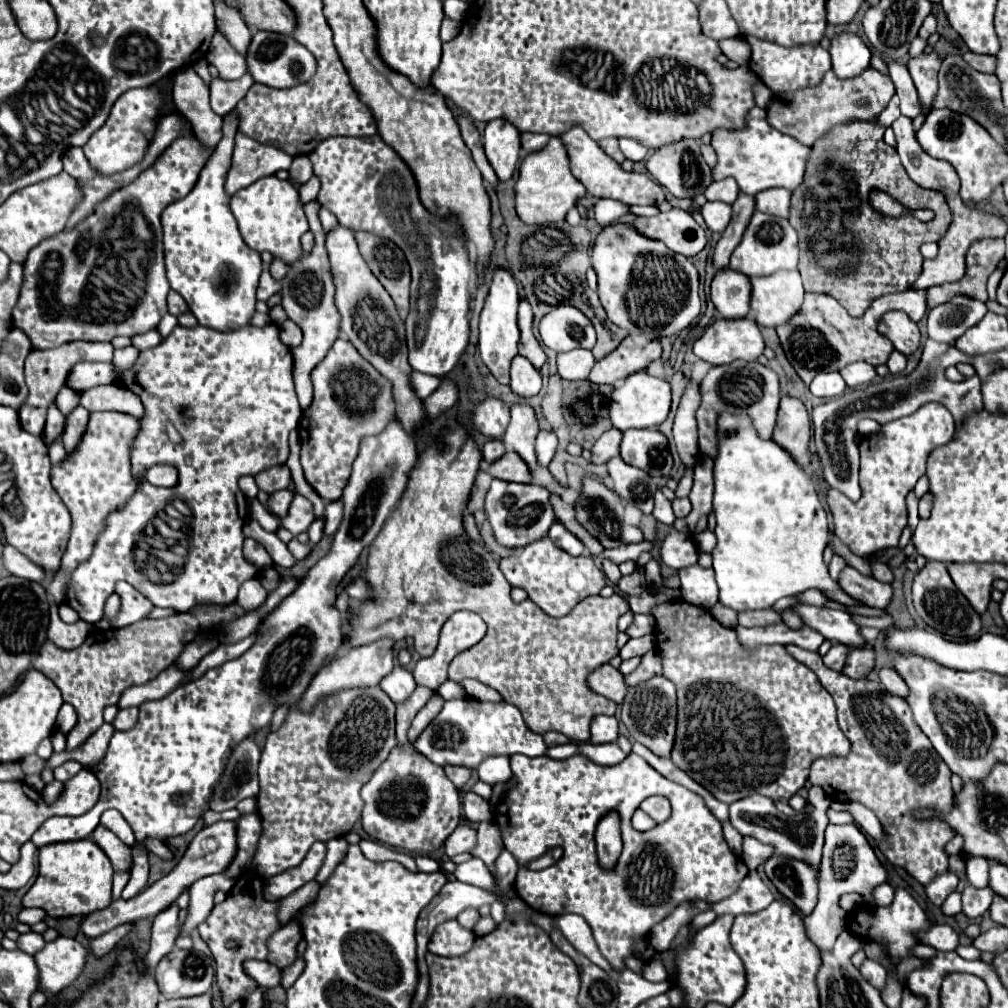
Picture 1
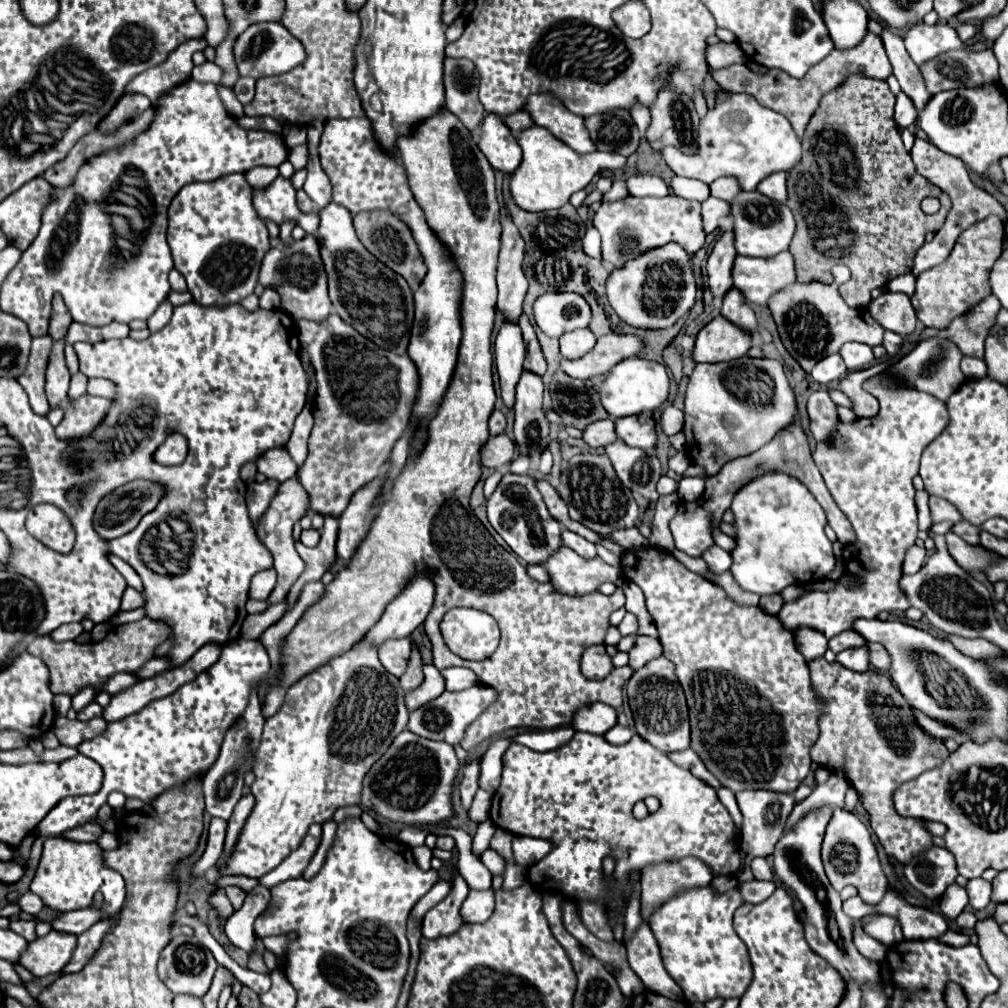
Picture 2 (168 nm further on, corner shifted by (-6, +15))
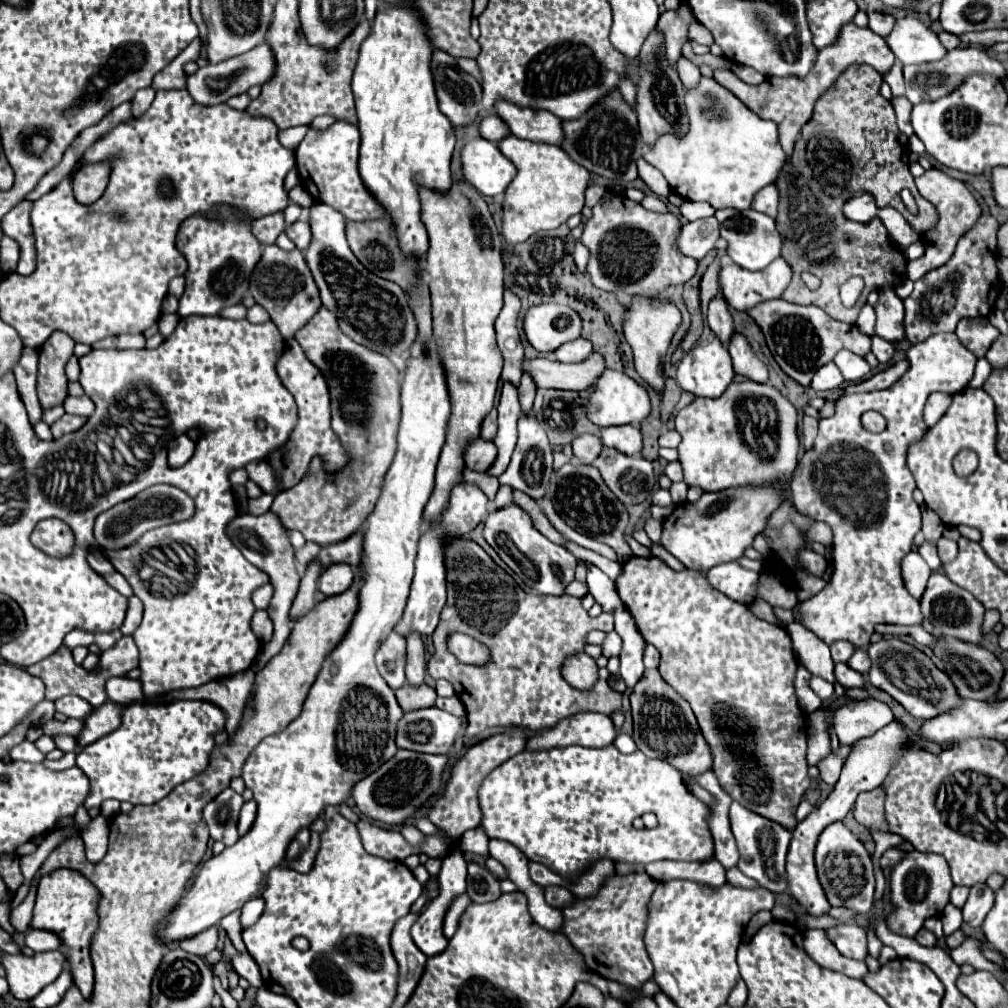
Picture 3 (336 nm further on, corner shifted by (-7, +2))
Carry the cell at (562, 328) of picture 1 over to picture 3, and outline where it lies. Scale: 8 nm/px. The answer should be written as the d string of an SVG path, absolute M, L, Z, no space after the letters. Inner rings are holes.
M556 303L534 305L524 315L524 333L530 345L540 351L556 351L570 339L576 339L582 329L582 319L570 307Z

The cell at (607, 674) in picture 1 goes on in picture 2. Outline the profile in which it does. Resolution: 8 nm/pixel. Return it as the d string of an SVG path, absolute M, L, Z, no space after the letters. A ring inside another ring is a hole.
M595 646L595 648L587 648L587 652L581 658L581 672L583 676L587 676L589 680L603 680L611 674L613 670L613 662L611 656L605 652L605 646Z

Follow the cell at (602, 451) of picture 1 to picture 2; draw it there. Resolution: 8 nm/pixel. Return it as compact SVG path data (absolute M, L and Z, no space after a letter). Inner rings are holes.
M605 418L605 420L599 420L595 424L589 424L587 430L583 432L583 440L591 448L599 448L599 446L607 446L607 444L615 442L617 440L615 422L611 418Z

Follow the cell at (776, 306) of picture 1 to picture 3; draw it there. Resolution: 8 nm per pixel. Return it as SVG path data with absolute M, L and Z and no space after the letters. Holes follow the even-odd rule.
M778 257L762 271L746 271L734 263L724 265L718 273L720 289L726 303L738 311L746 311L768 299L778 299L792 279L790 265Z

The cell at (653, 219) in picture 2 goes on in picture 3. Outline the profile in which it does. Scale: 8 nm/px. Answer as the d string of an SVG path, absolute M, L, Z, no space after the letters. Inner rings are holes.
M608 191L592 207L592 217L584 223L580 243L588 247L590 259L586 273L594 287L620 291L626 295L658 297L672 285L684 285L696 271L696 261L676 249L680 221L674 213L646 211L626 195Z

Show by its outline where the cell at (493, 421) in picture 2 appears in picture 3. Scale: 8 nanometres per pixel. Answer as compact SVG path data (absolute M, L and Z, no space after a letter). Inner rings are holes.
M492 409L492 411L484 417L484 421L482 421L482 425L480 425L480 437L482 437L482 439L490 441L490 439L494 437L494 433L496 433L496 409Z

